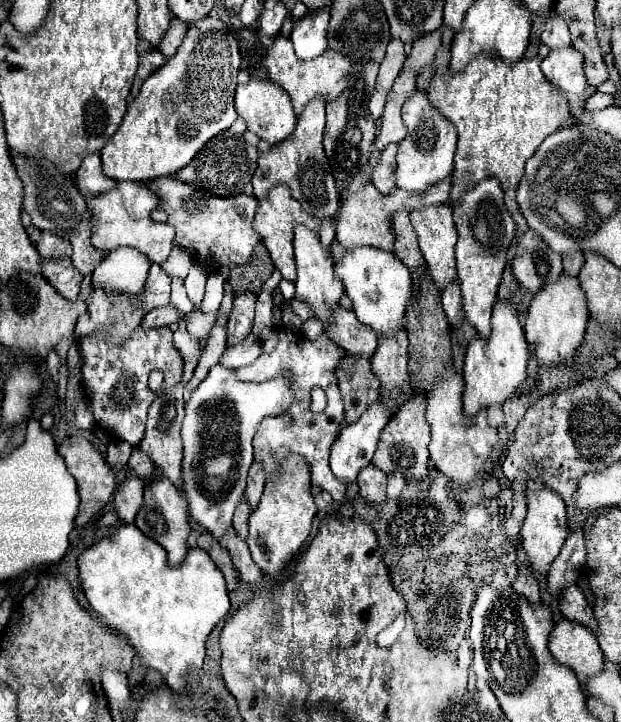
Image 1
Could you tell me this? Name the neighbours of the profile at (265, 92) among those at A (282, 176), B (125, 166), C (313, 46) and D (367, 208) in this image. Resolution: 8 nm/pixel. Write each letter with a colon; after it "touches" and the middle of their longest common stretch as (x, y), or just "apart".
A: touches (289, 136)
B: touches (233, 101)
C: apart
D: apart

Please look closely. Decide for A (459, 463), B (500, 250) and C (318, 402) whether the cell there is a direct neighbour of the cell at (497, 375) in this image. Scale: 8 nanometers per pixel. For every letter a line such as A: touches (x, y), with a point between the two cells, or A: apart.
A: touches (462, 403)
B: touches (490, 324)
C: apart

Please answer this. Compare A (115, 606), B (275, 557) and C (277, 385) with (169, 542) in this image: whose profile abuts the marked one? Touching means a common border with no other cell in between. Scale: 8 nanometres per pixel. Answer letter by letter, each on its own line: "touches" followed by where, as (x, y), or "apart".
A: touches (161, 546)
B: apart
C: touches (187, 505)

